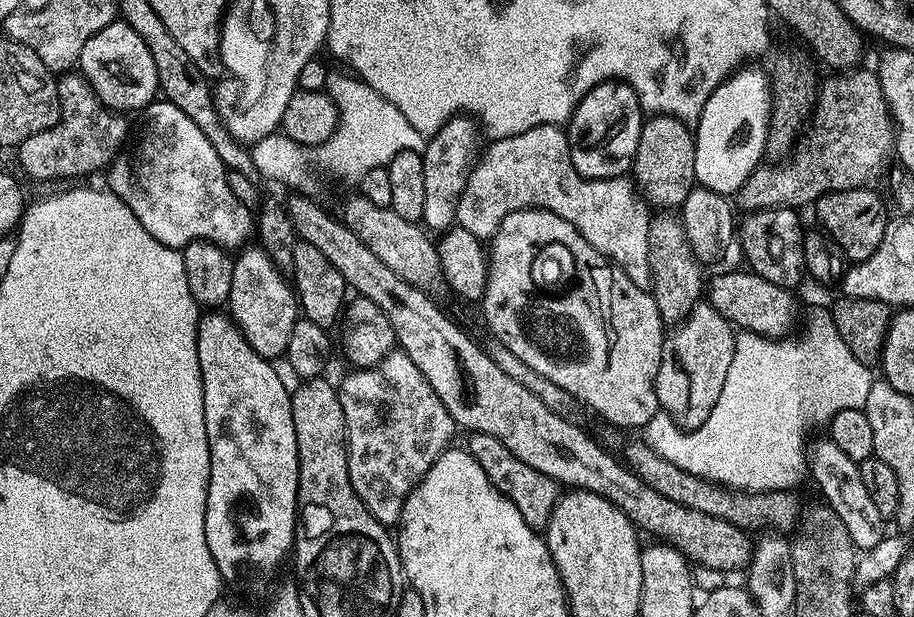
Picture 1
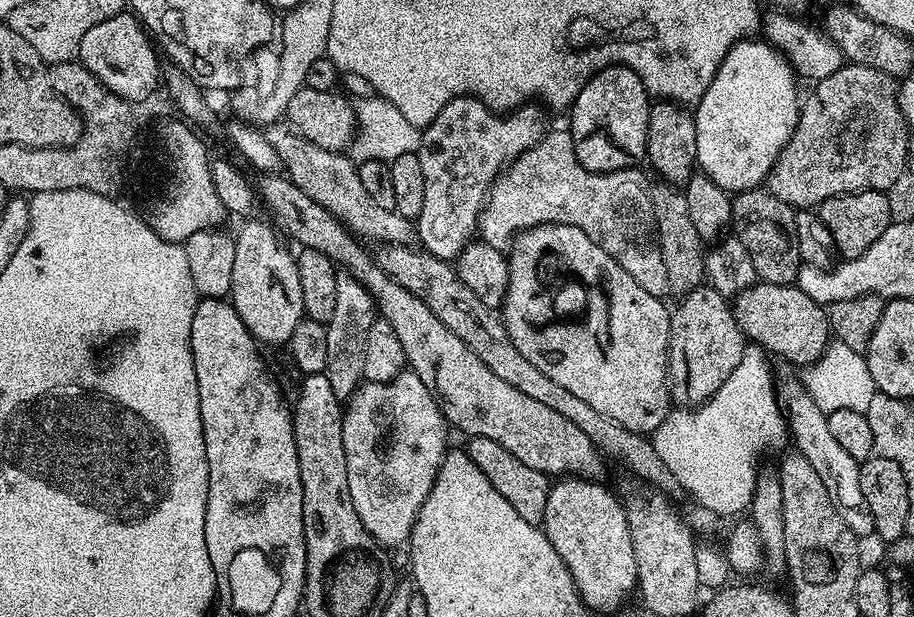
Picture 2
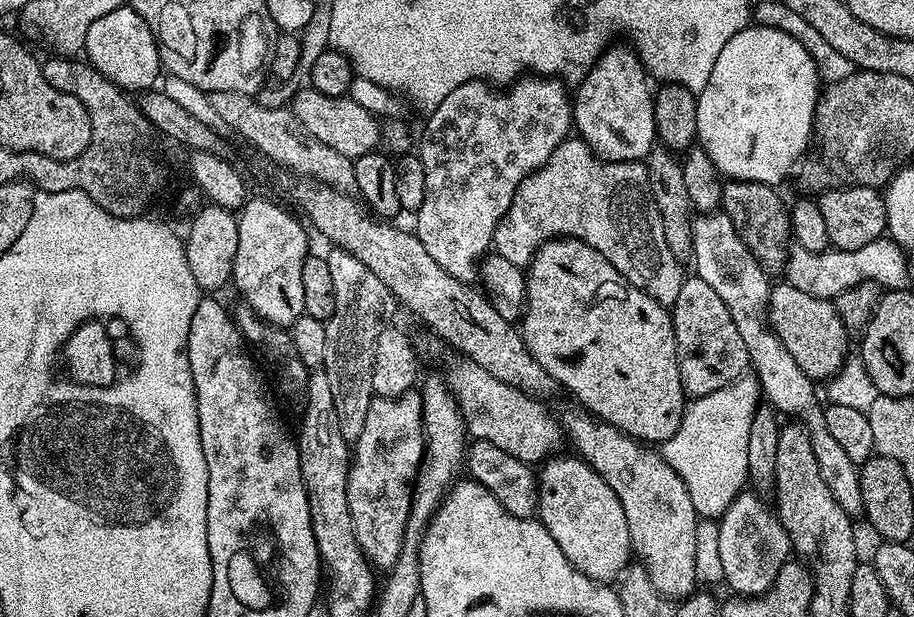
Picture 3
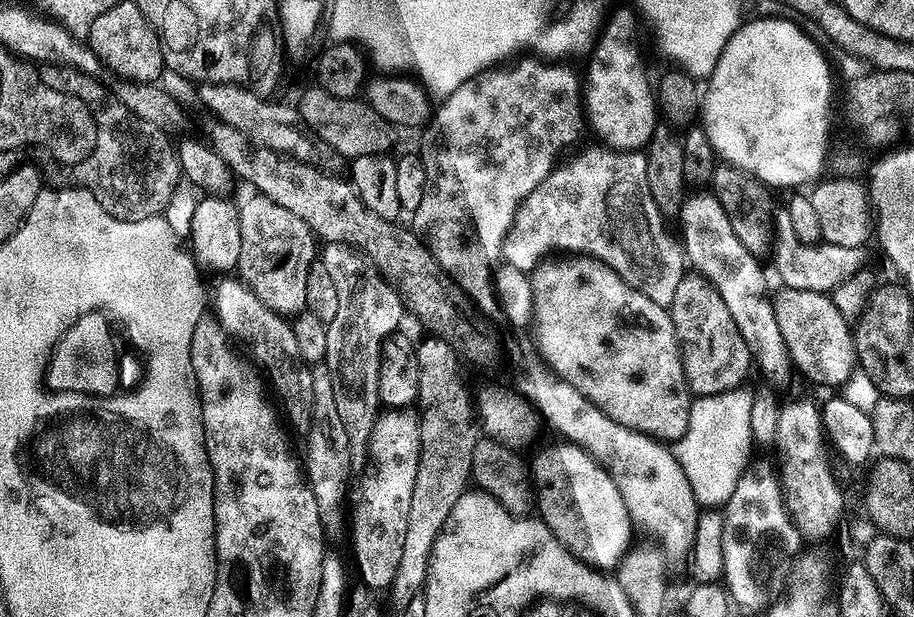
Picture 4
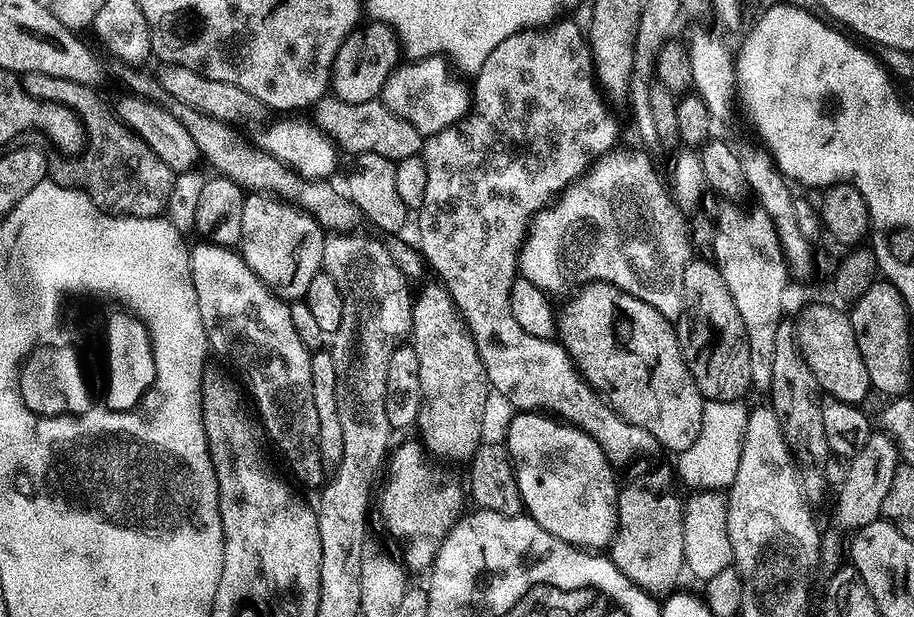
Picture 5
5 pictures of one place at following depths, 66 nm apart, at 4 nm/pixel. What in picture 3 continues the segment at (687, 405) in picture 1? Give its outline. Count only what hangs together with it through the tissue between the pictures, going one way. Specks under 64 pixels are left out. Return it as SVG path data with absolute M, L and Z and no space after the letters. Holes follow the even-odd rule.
M689 275L678 290L678 298L670 305L670 315L676 339L678 370L689 397L714 394L714 390L722 390L722 386L732 384L745 375L749 367L746 345L738 334L730 310L709 283L698 275Z

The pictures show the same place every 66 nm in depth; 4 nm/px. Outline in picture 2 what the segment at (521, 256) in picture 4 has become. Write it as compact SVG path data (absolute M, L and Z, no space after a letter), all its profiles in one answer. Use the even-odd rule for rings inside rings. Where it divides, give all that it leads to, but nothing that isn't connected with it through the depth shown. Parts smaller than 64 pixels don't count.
M545 131L534 147L527 148L496 177L480 212L479 239L508 250L527 228L539 224L578 226L595 244L602 246L646 294L667 297L666 262L662 262L662 250L656 240L650 180L638 169L633 166L613 172L591 172L578 160L571 131Z

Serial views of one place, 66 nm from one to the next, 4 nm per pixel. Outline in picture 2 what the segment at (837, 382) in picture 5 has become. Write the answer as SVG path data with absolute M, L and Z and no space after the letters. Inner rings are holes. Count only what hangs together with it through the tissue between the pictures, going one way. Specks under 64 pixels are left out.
M755 282L735 295L734 311L740 331L749 341L773 357L781 356L789 365L814 363L830 343L829 319L825 305L802 294L802 290L795 284Z

